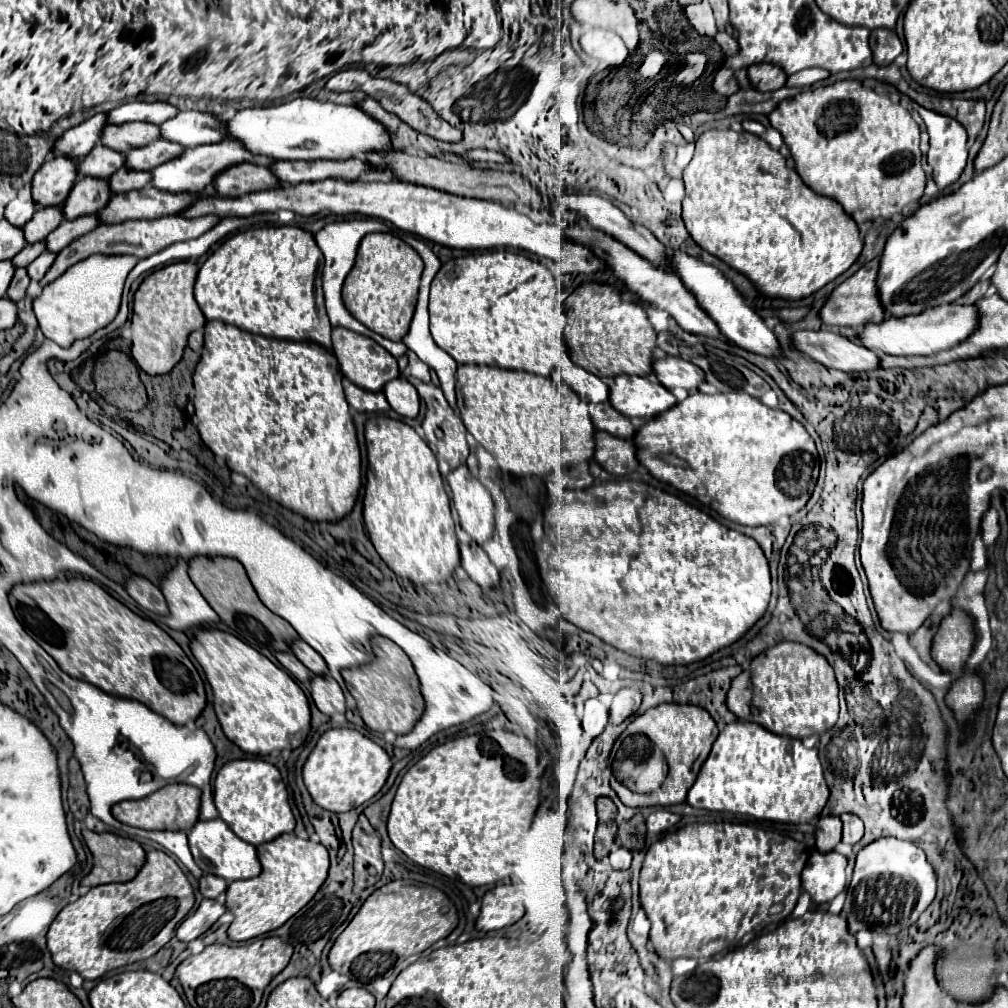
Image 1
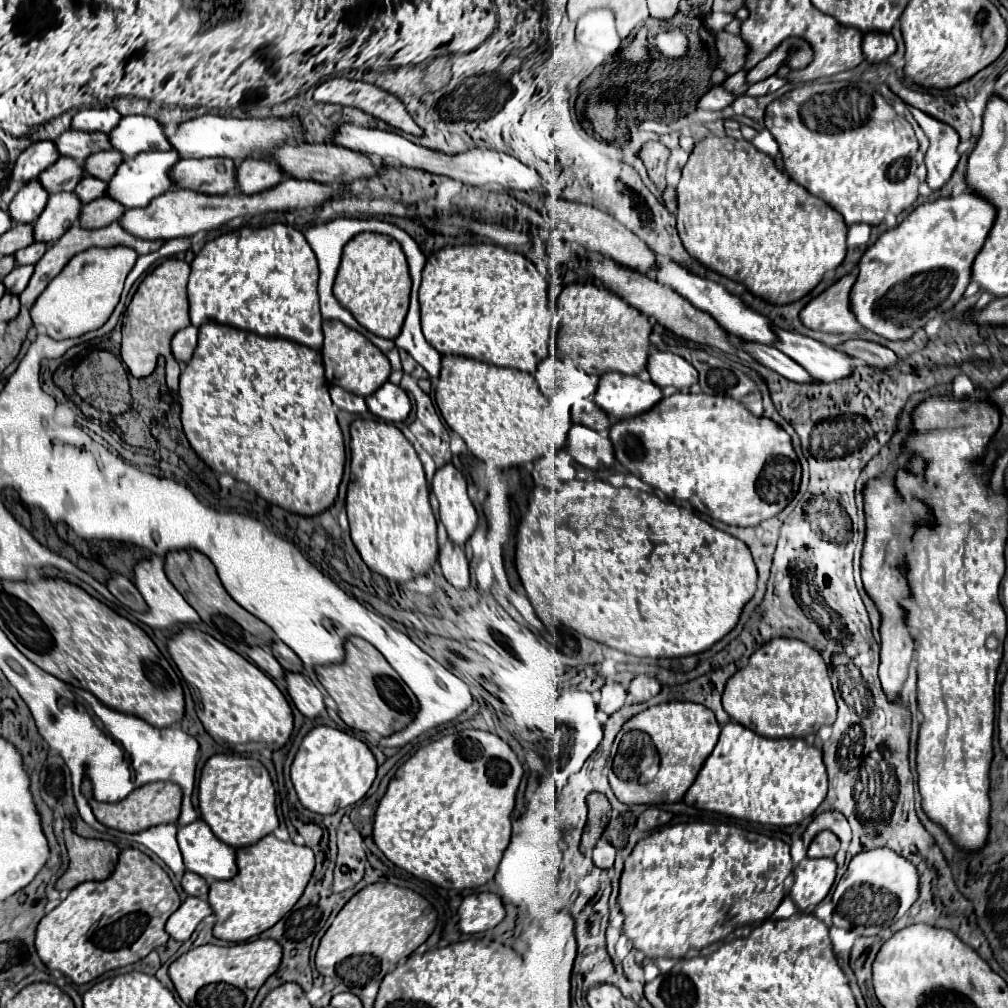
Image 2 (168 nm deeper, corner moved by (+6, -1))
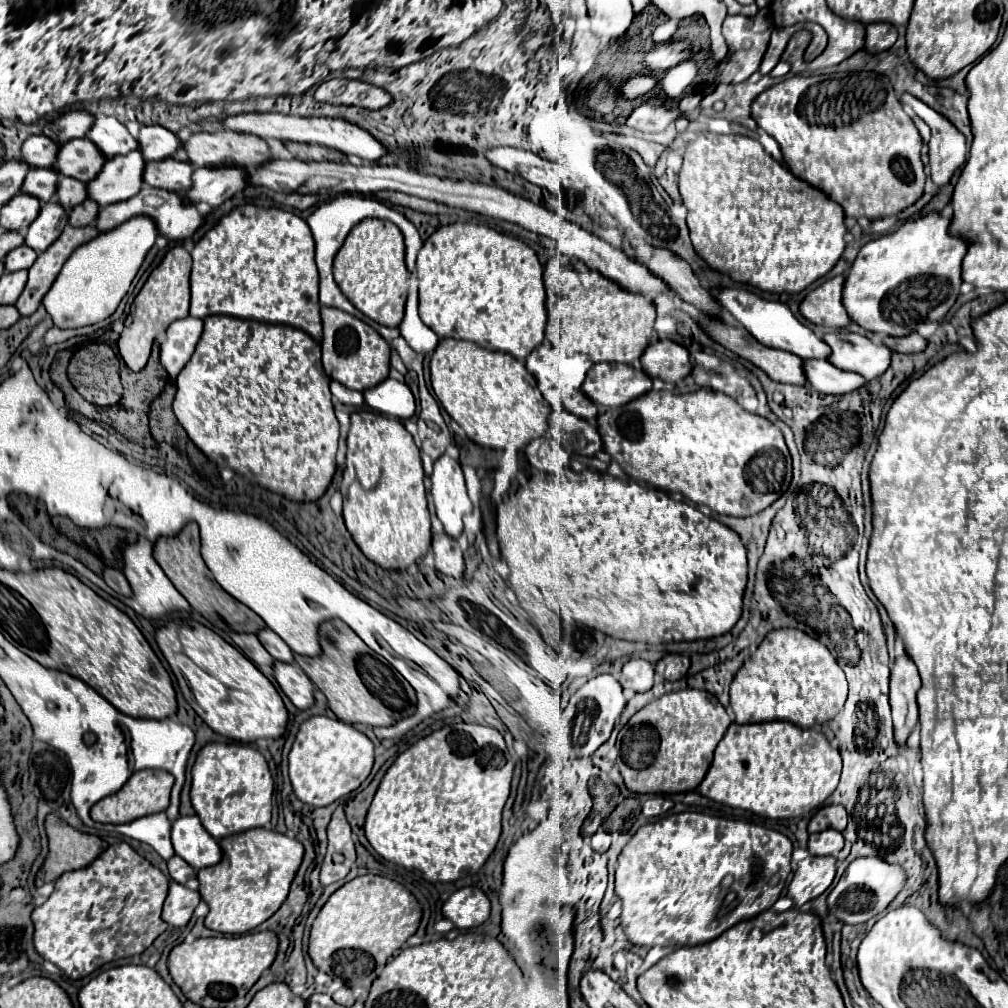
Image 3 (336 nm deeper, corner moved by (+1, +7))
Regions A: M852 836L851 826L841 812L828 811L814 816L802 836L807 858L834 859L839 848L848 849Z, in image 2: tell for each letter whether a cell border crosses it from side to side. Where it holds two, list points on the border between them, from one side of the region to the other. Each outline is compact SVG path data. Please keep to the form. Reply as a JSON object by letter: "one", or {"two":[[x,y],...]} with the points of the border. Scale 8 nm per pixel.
{"A":{"two":[[806,846],[822,829],[829,829],[839,840],[840,847]]}}

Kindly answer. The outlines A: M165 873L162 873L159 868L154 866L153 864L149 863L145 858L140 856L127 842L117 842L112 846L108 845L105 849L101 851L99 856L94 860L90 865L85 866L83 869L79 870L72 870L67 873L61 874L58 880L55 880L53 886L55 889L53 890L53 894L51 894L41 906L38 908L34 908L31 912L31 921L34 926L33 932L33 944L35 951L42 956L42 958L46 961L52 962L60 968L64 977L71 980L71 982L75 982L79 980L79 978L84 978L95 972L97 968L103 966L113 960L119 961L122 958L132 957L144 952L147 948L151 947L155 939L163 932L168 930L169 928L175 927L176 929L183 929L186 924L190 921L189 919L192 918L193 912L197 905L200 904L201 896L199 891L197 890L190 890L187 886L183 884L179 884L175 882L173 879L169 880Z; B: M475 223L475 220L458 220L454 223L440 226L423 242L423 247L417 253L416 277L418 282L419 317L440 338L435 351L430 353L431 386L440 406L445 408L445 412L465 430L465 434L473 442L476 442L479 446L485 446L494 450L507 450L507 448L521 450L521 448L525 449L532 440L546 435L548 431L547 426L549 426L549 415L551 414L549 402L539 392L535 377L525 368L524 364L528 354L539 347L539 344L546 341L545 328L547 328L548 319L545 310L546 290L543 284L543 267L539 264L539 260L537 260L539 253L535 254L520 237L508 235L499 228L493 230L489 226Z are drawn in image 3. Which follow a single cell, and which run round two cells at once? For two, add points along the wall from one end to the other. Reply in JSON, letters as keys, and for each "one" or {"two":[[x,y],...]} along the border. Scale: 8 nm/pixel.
{"A":{"two":[[169,880],[166,895],[162,902],[161,917],[170,927]]},"B":{"two":[[440,339],[442,337],[451,337],[474,341],[482,347],[505,351],[523,361]]}}

